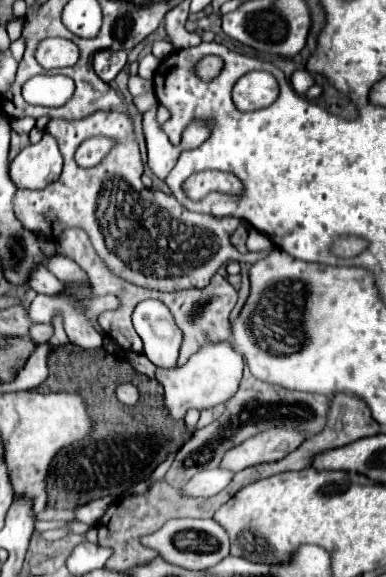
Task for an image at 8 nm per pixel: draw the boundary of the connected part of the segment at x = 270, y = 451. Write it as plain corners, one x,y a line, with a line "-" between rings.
286,428
266,430
260,436
254,436
244,444
230,448
220,462
220,468
230,468
230,472
240,472
256,464
282,460
284,456
294,452
304,442
304,438
306,434
300,430
286,430

